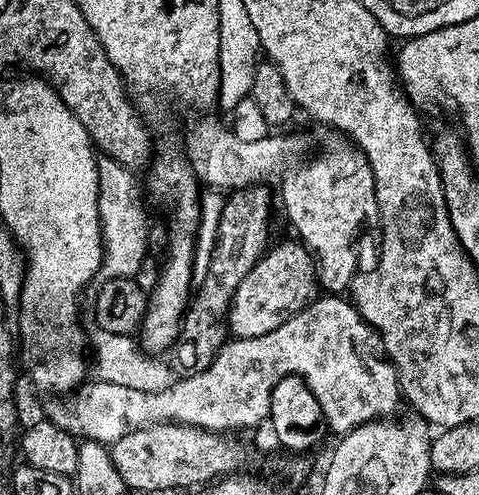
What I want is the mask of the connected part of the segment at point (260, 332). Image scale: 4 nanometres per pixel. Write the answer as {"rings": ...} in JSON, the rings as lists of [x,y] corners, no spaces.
{"rings":[[[297,240],[282,242],[267,249],[252,272],[240,280],[240,288],[230,301],[228,330],[235,339],[264,336],[272,328],[280,328],[296,312],[309,306],[319,293],[318,272],[314,269],[314,256]]]}

